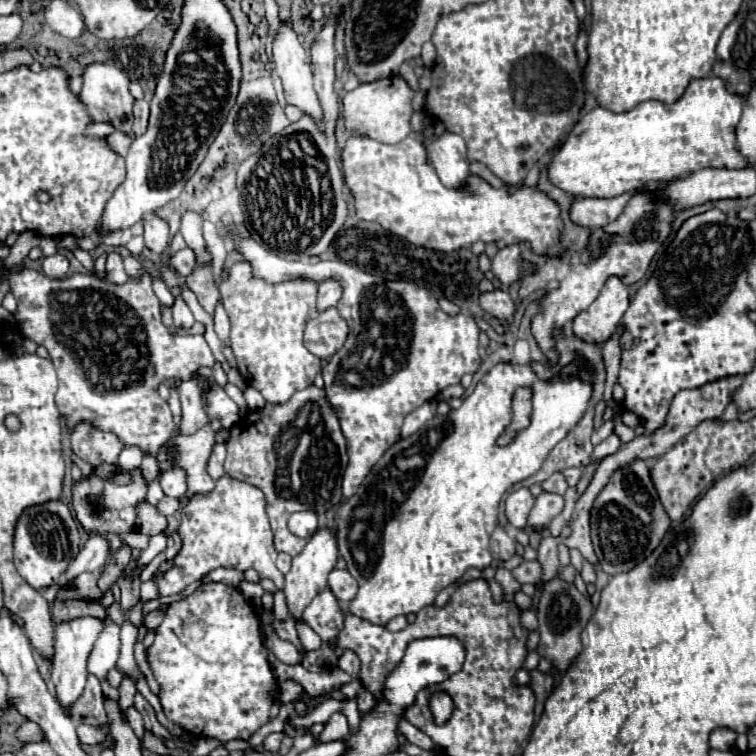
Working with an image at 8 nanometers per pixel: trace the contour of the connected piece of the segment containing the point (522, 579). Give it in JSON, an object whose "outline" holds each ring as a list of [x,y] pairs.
{"outline":[[[523,561],[517,569],[511,571],[515,579],[519,579],[519,583],[539,583],[543,577],[543,569],[539,561]]]}

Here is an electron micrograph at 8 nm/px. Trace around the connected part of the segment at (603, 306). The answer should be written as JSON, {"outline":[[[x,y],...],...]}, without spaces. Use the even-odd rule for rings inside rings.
{"outline":[[[611,277],[601,289],[599,297],[585,309],[585,313],[577,315],[573,321],[575,337],[585,343],[605,343],[617,331],[623,313],[629,307],[629,293],[621,279]]]}

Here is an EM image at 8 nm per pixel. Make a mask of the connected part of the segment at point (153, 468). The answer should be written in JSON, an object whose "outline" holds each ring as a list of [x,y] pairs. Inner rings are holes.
{"outline":[[[145,454],[142,459],[141,470],[143,471],[143,476],[150,484],[158,474],[158,465],[156,457],[153,457],[150,454]]]}

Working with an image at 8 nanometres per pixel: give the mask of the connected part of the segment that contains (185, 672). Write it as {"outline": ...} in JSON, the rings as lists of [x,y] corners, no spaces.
{"outline":[[[211,581],[203,583],[187,599],[171,603],[163,623],[157,627],[147,661],[161,687],[159,699],[167,719],[195,737],[213,737],[221,743],[229,739],[247,741],[265,723],[273,721],[269,709],[277,697],[277,679],[267,661],[261,621],[235,587]]]}

